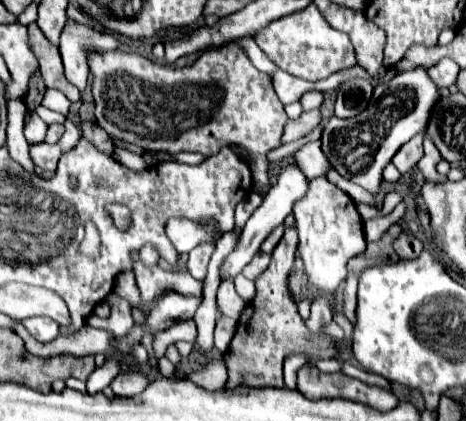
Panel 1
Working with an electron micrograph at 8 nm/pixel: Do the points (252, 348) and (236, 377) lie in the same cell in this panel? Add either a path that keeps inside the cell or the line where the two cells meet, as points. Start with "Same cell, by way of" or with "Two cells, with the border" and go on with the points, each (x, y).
Same cell, by way of (244, 364)

